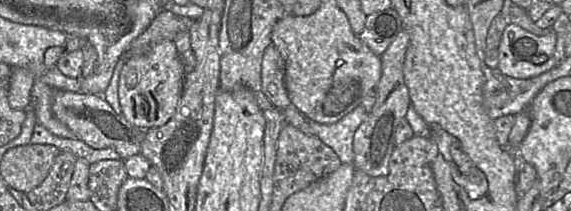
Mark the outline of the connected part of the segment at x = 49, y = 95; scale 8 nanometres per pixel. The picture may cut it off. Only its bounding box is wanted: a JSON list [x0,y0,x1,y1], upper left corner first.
[32,78,73,138]

